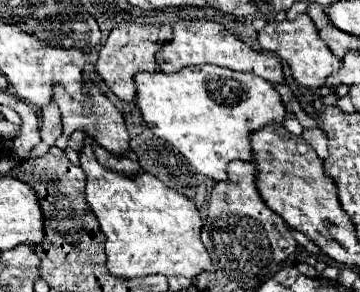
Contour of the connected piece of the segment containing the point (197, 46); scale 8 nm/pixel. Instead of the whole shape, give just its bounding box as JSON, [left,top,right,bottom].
[156,21,284,83]

